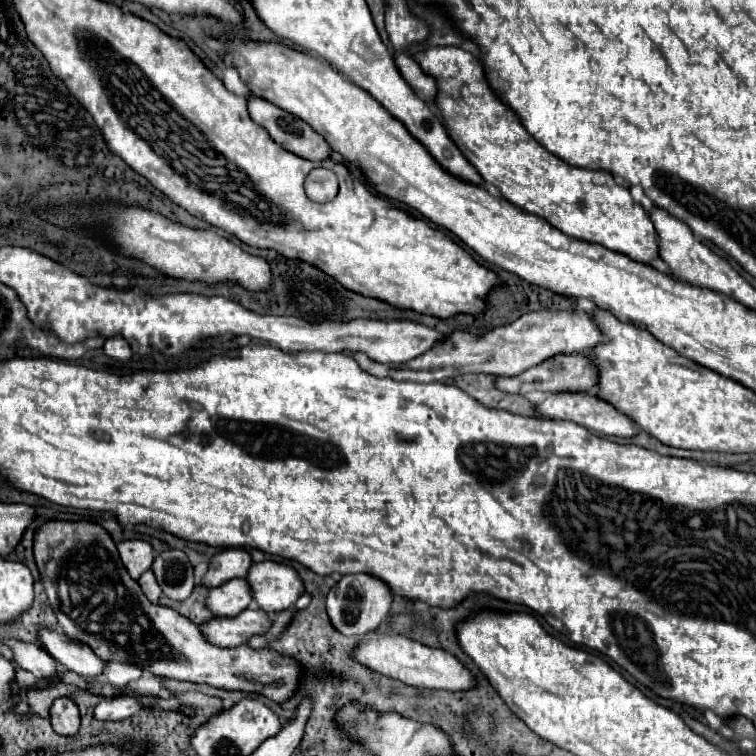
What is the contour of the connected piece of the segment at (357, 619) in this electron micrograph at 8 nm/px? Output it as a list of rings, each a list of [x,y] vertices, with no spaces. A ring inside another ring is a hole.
[[[356,574],[356,576],[342,576],[342,580],[330,590],[326,598],[326,612],[334,628],[344,636],[364,636],[368,632],[374,632],[388,616],[392,604],[392,592],[390,588],[368,574]]]

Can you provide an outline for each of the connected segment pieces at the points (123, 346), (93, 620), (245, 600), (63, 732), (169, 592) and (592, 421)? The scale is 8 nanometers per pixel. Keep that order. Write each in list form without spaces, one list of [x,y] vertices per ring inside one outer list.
[[[112,336],[110,340],[106,340],[104,352],[116,360],[128,360],[132,356],[130,346],[126,344],[126,340],[122,336]]]
[[[58,520],[46,522],[34,536],[34,558],[42,574],[42,582],[44,582],[48,600],[52,604],[52,610],[56,612],[60,628],[72,640],[78,640],[90,646],[96,652],[96,656],[102,660],[116,660],[116,662],[132,664],[132,666],[142,668],[144,672],[150,672],[162,678],[188,680],[188,682],[208,684],[208,686],[222,688],[222,690],[262,694],[278,704],[292,698],[304,678],[302,664],[290,656],[278,654],[272,648],[262,648],[262,650],[254,650],[248,646],[218,648],[210,644],[208,640],[204,640],[200,628],[188,618],[180,616],[176,610],[160,606],[160,604],[152,604],[140,590],[138,582],[132,580],[130,574],[126,572],[110,534],[98,524],[58,522]]]
[[[230,580],[218,588],[212,588],[206,598],[206,606],[216,618],[234,618],[246,610],[252,602],[246,580]]]
[[[58,698],[50,708],[50,722],[56,734],[60,736],[74,736],[80,728],[80,714],[78,706],[72,698]]]
[[[166,550],[154,558],[152,572],[162,592],[172,600],[186,600],[194,590],[194,572],[182,550]]]
[[[558,392],[558,394],[550,394],[544,404],[538,404],[536,406],[538,414],[544,416],[544,418],[560,418],[560,420],[570,420],[570,422],[576,422],[592,432],[598,432],[598,434],[604,434],[604,436],[620,436],[620,438],[632,438],[638,434],[638,428],[636,424],[626,416],[622,414],[620,410],[616,410],[610,402],[606,400],[600,400],[598,396],[592,396],[588,392]]]

